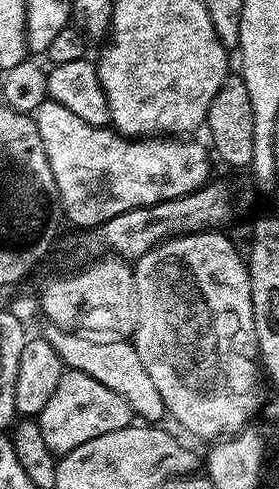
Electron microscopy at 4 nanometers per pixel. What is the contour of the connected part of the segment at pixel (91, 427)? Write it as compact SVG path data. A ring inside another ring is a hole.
M67 369L64 370L61 381L57 381L57 389L53 397L49 397L37 422L45 445L56 456L62 457L77 449L77 445L93 441L93 437L102 437L104 433L132 426L133 416L129 405L125 405L125 397L117 397L113 389L105 389L105 385L101 385L101 381L93 381L89 373Z

